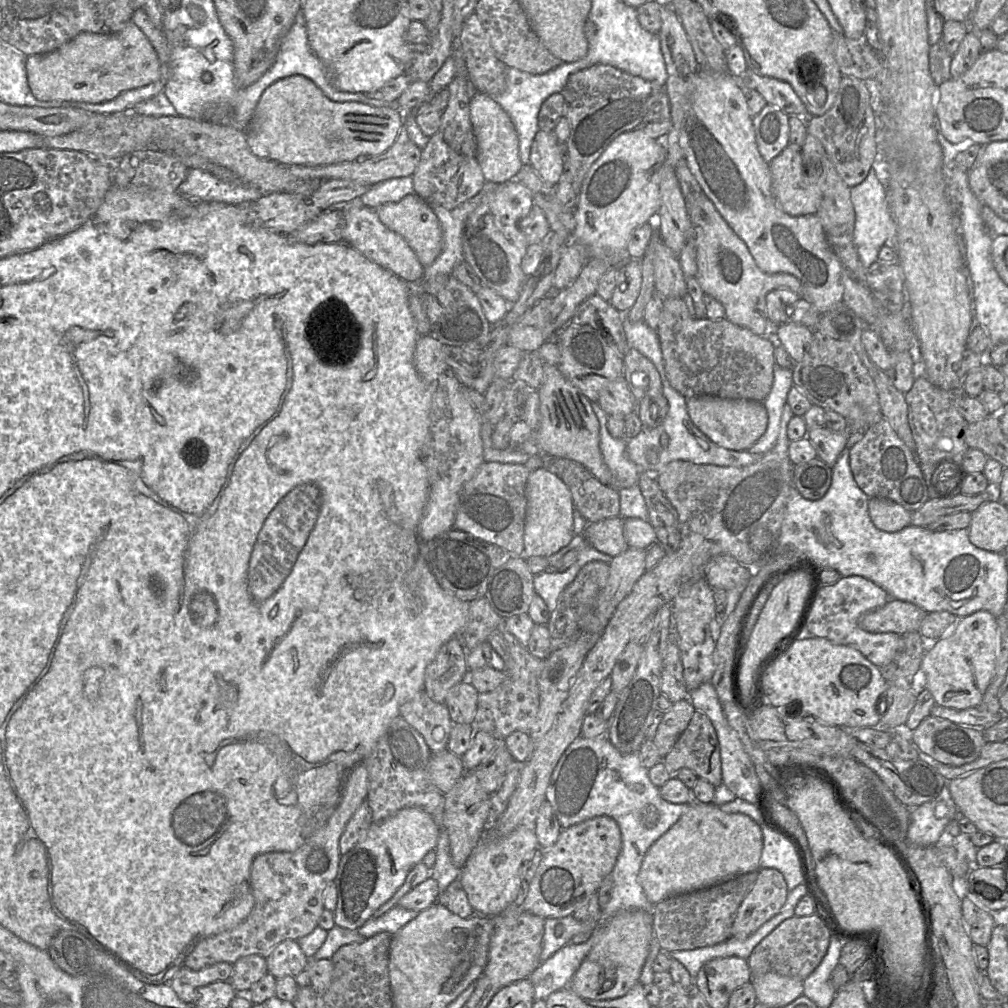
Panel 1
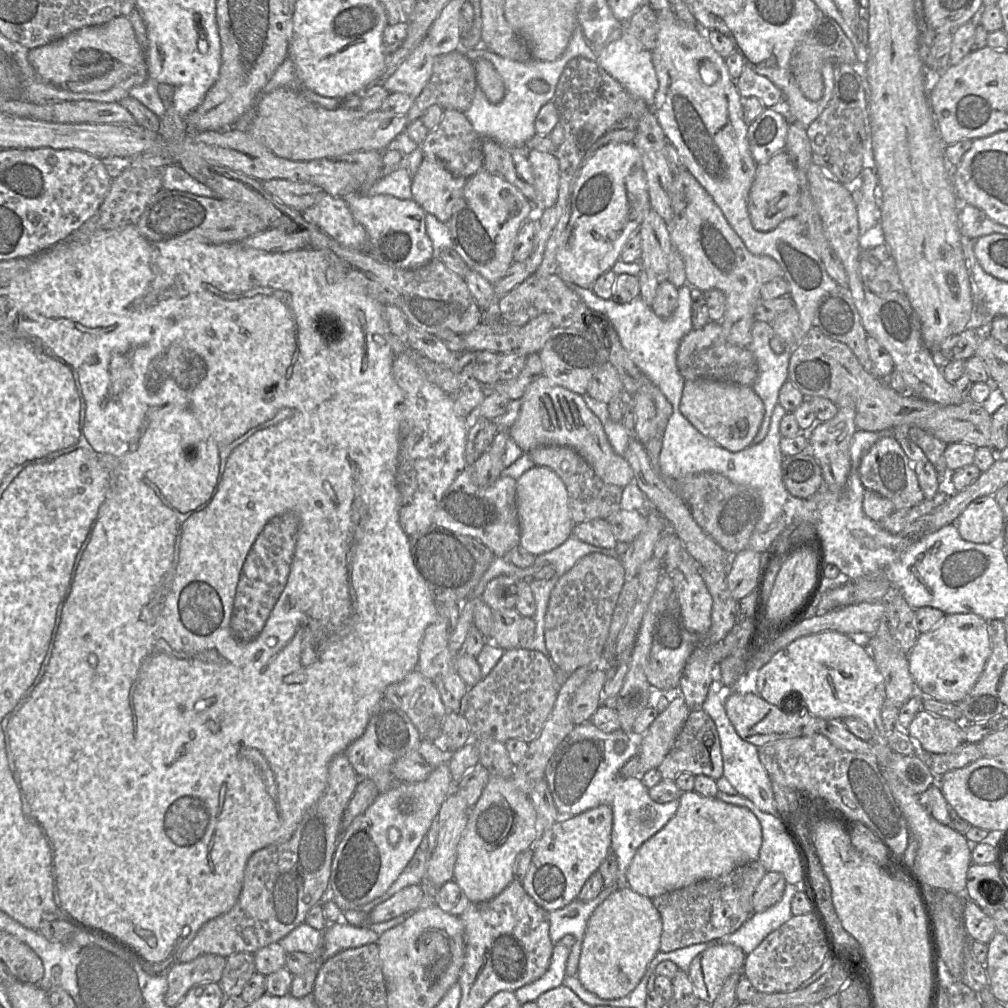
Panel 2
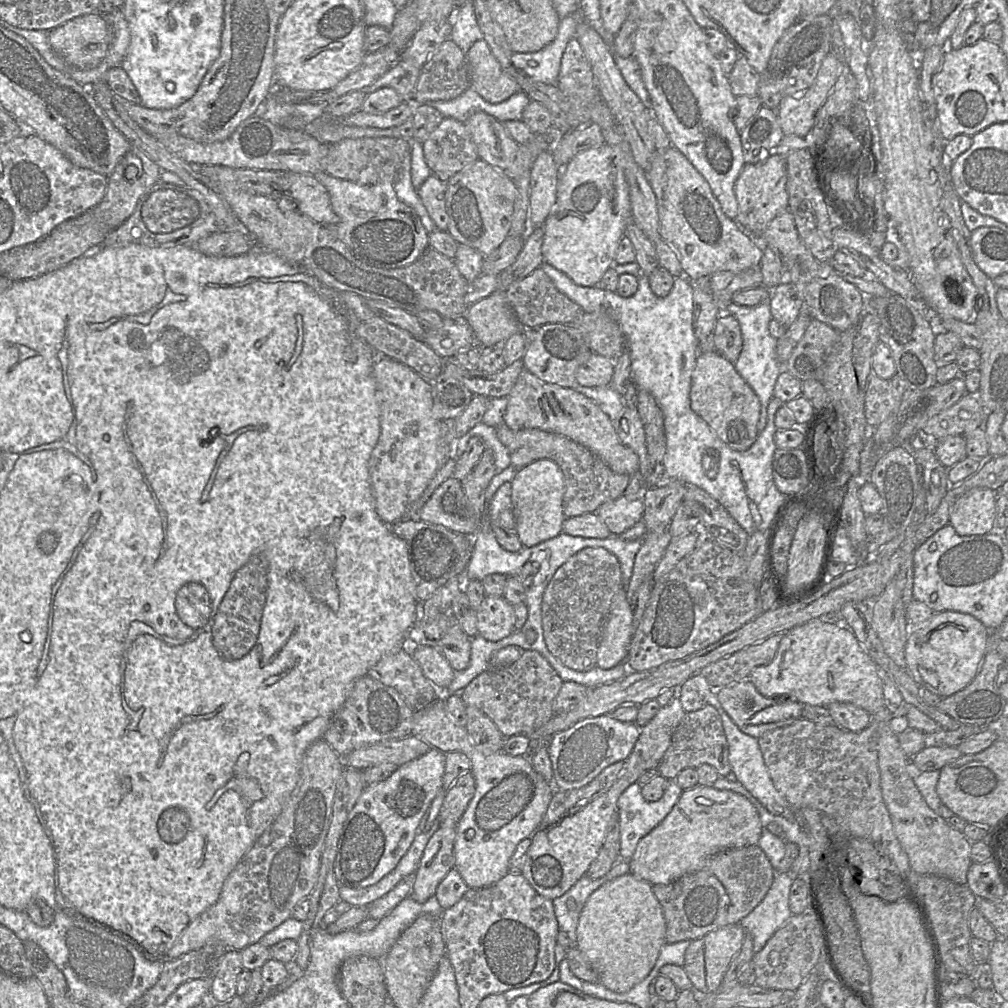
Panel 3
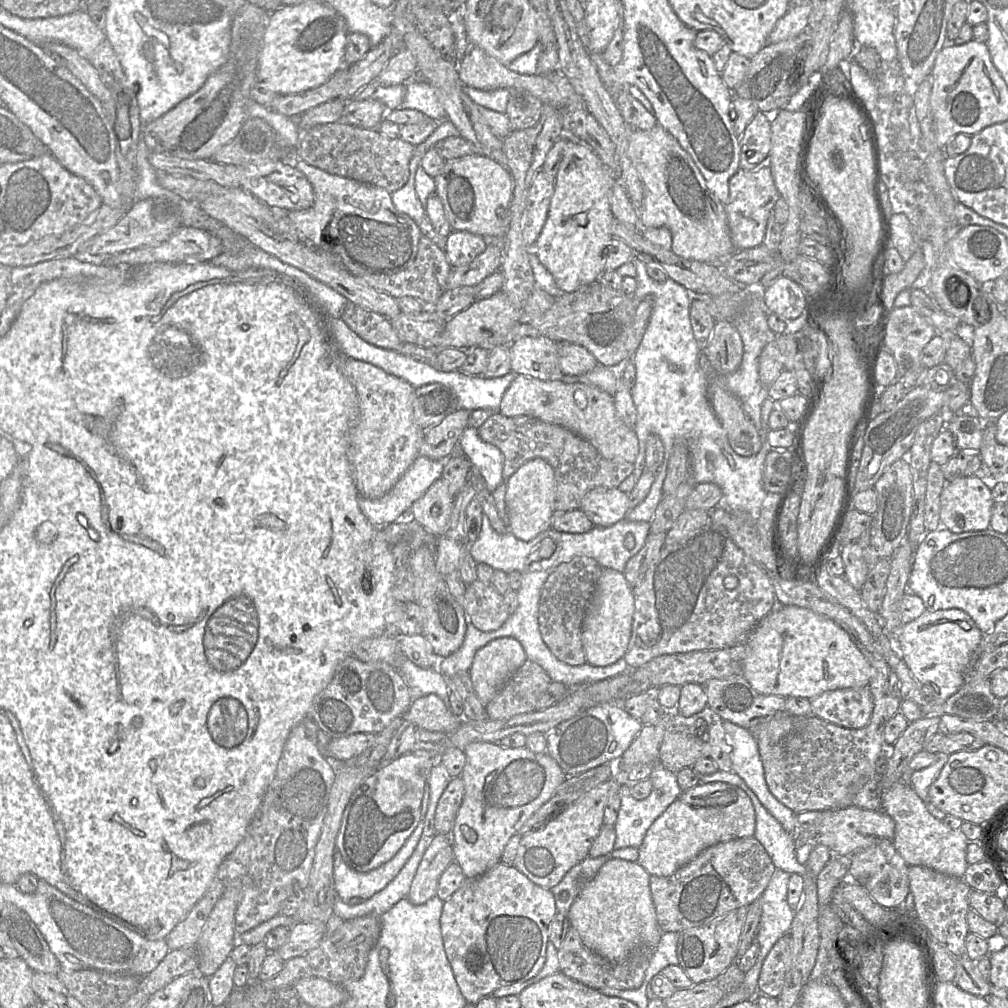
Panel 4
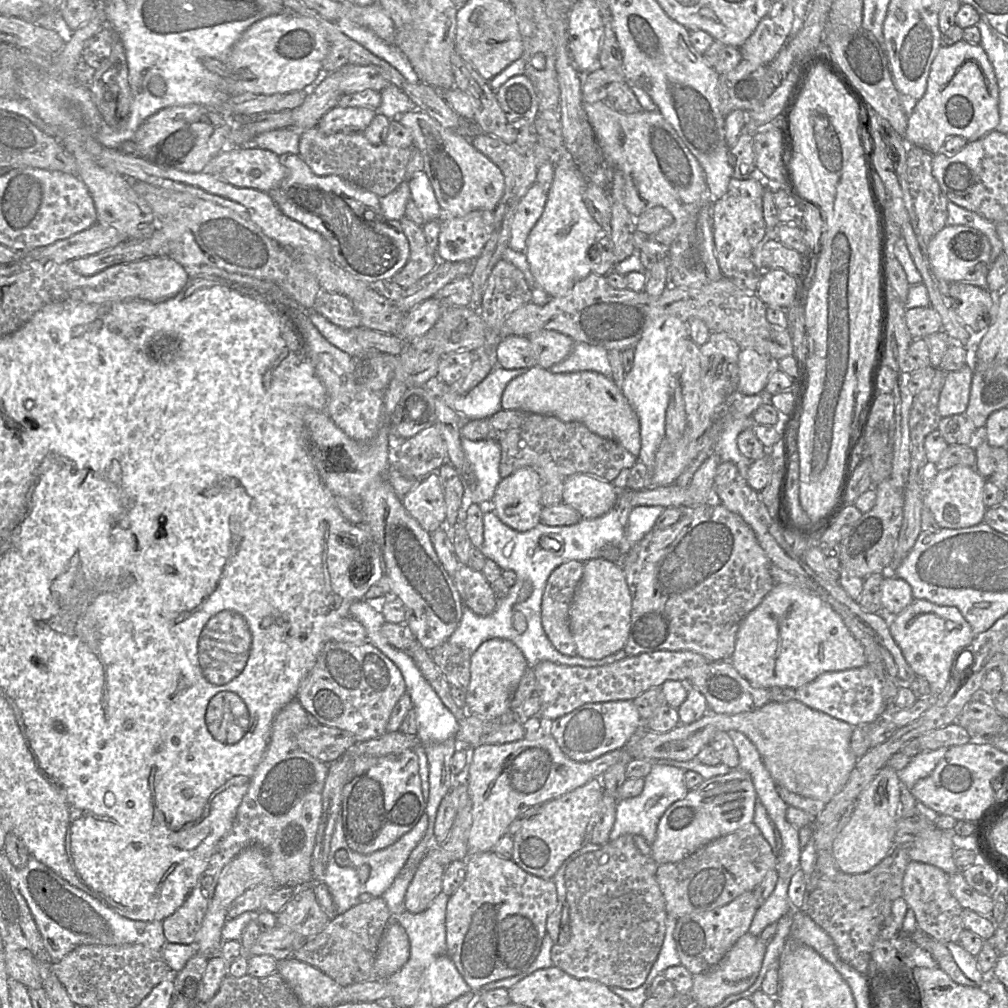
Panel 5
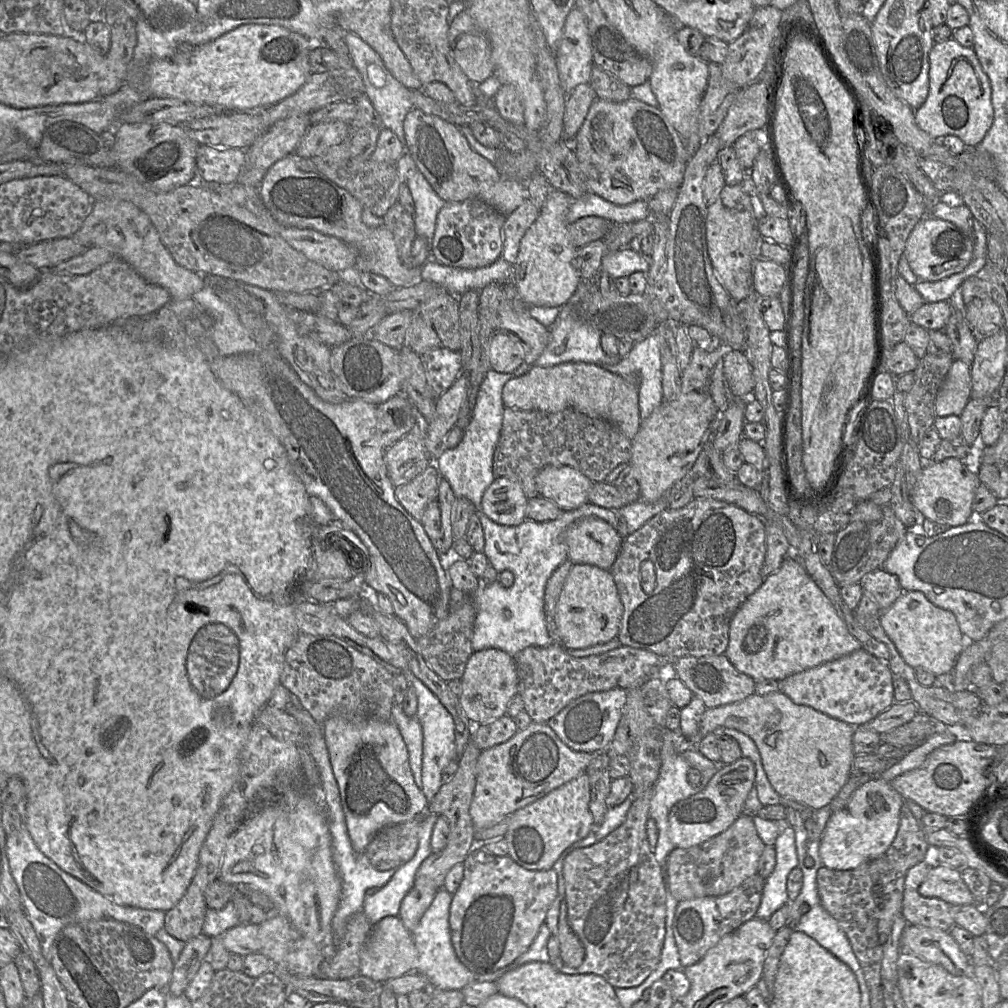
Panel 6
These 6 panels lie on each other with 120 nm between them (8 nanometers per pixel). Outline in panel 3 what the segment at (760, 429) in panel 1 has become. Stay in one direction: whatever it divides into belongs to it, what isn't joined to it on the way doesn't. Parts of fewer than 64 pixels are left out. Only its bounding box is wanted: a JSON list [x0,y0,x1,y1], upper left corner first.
[690,351,760,451]

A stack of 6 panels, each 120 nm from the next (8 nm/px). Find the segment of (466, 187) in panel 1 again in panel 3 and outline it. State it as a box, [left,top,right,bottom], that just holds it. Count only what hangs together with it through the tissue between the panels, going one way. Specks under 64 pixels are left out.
[417,174,448,231]

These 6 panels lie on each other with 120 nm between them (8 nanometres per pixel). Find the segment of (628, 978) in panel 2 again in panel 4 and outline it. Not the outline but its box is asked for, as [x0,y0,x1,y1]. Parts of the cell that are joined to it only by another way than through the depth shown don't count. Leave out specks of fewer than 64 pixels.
[568,859,663,962]

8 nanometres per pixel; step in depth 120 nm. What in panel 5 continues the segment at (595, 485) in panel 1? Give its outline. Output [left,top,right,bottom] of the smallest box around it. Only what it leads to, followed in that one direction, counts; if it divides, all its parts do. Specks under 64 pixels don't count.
[460,409,637,507]

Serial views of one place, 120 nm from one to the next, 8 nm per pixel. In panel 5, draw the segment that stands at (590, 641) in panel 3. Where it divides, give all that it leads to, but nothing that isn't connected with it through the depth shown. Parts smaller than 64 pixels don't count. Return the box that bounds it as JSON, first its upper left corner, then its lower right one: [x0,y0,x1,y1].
[542,560,584,656]

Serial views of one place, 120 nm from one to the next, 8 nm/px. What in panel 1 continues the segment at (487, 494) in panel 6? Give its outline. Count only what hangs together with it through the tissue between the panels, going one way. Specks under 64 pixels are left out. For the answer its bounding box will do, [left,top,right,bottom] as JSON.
[517,468,574,558]

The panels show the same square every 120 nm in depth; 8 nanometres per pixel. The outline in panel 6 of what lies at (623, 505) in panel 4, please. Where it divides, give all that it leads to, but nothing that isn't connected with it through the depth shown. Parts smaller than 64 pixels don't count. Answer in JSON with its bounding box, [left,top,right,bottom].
[535,465,593,510]

